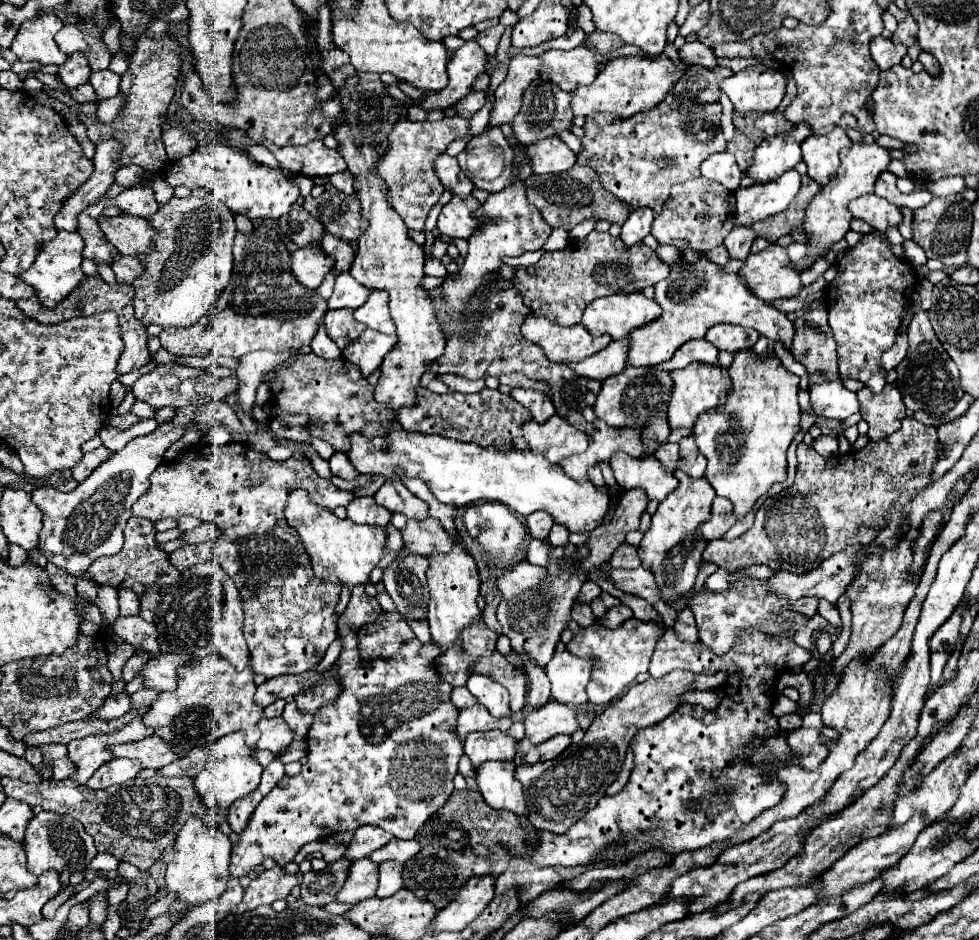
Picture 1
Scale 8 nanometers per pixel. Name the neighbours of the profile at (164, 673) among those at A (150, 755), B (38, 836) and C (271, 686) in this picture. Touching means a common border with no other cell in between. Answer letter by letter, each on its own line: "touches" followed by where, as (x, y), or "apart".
A: apart
B: apart
C: apart

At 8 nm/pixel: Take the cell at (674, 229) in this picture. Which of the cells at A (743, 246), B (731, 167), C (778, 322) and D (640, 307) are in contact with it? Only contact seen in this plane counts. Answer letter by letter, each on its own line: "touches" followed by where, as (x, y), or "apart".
A: touches (727, 235)
B: touches (718, 182)
C: touches (693, 249)
D: apart

